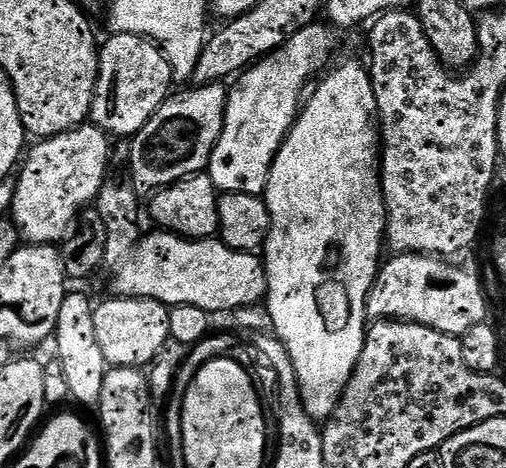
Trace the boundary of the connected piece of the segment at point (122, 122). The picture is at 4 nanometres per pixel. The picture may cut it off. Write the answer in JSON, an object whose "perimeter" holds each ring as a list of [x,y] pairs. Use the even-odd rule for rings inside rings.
{"perimeter":[[[131,33],[107,36],[98,54],[98,82],[89,120],[114,139],[133,139],[171,96],[174,72],[162,50],[147,37]]]}

